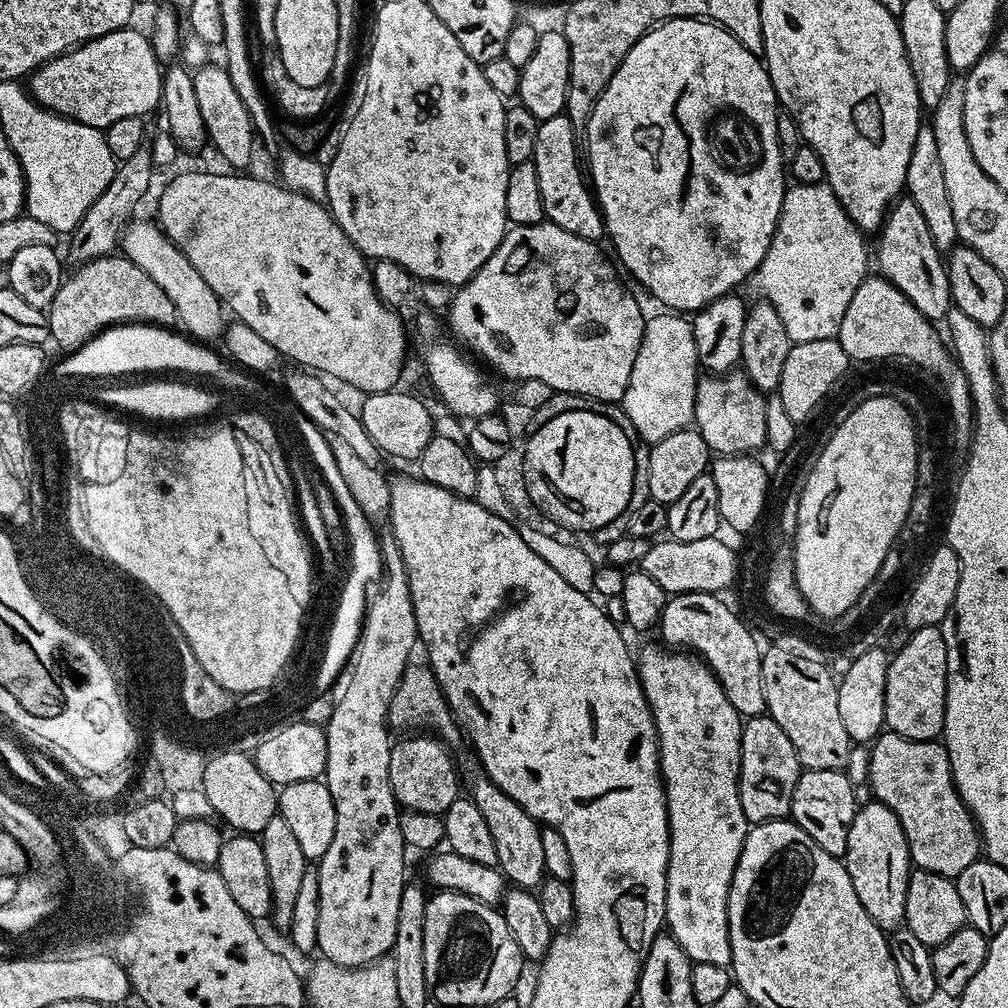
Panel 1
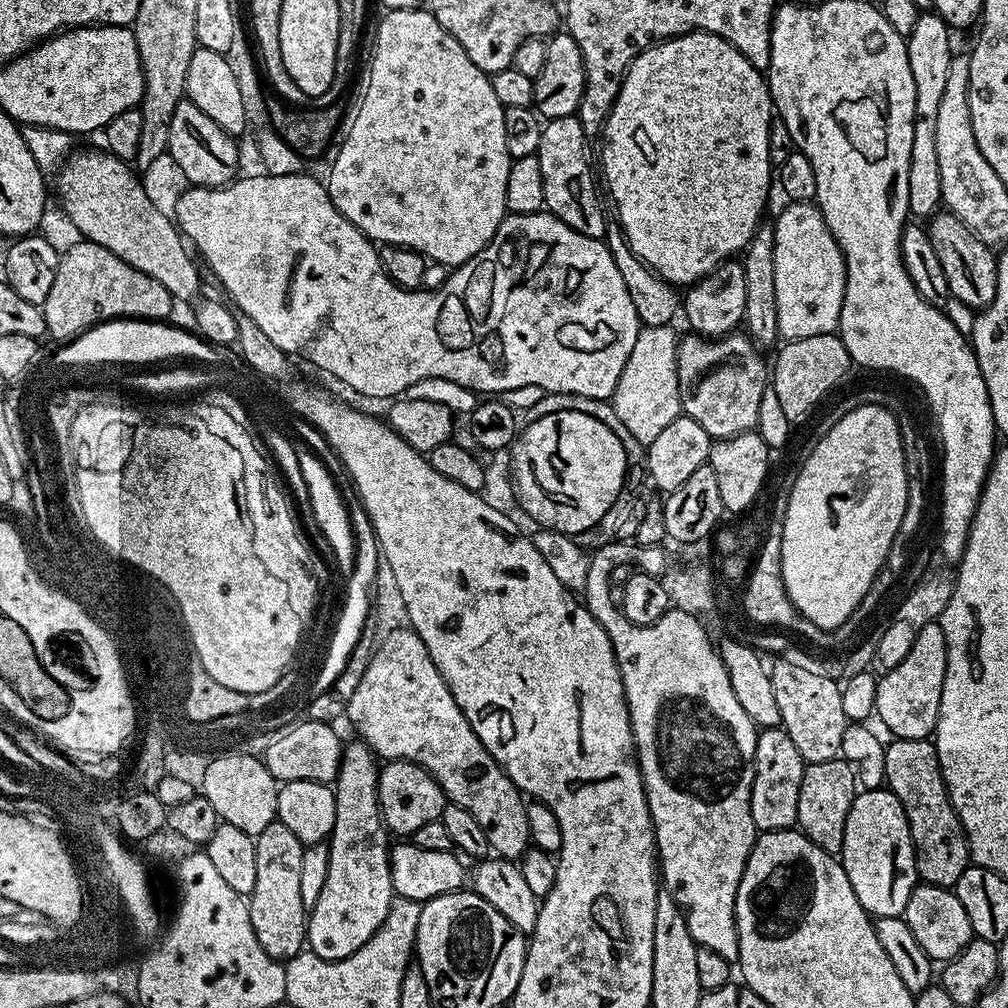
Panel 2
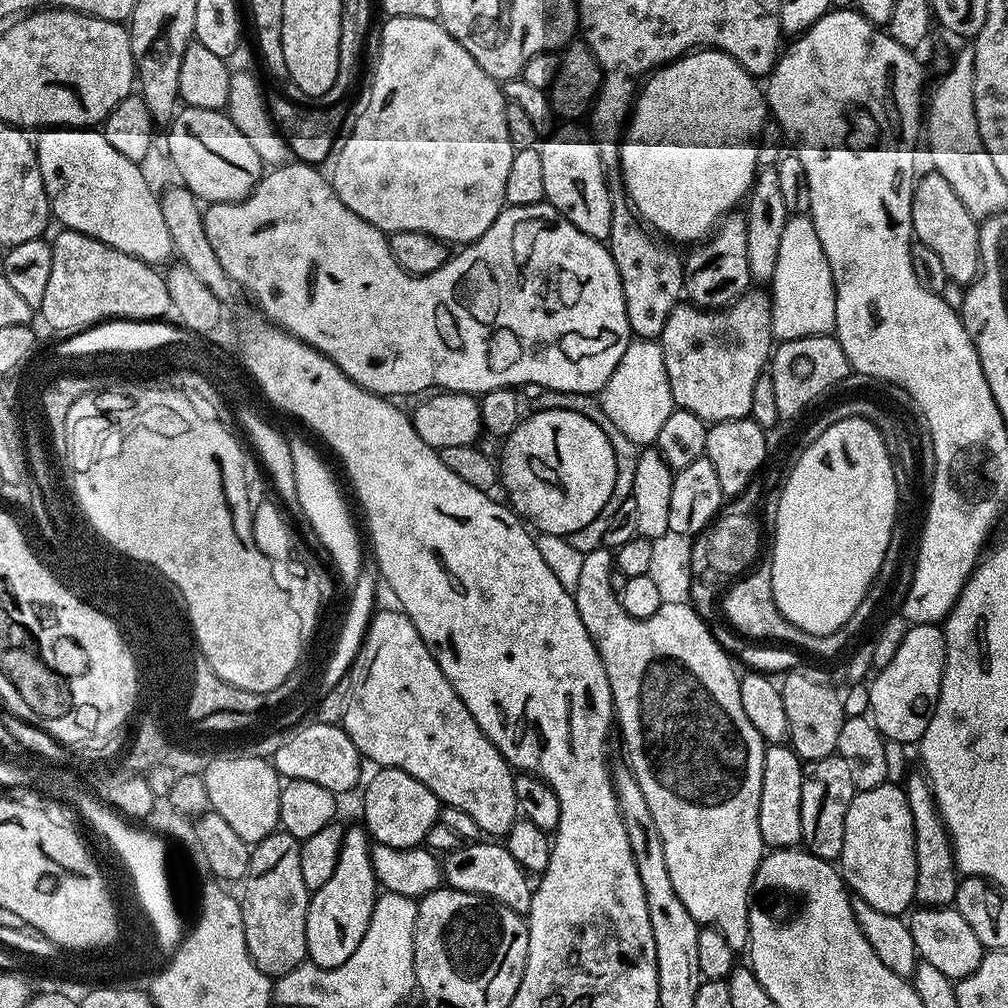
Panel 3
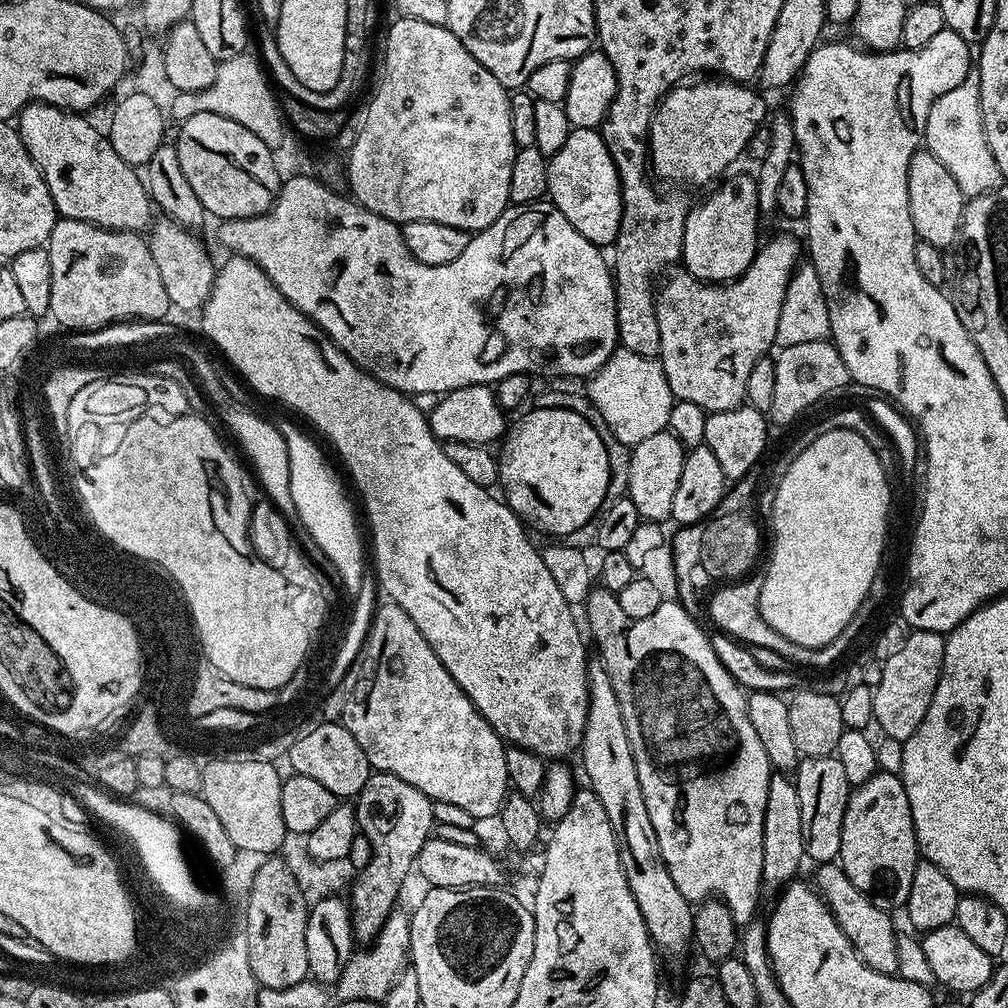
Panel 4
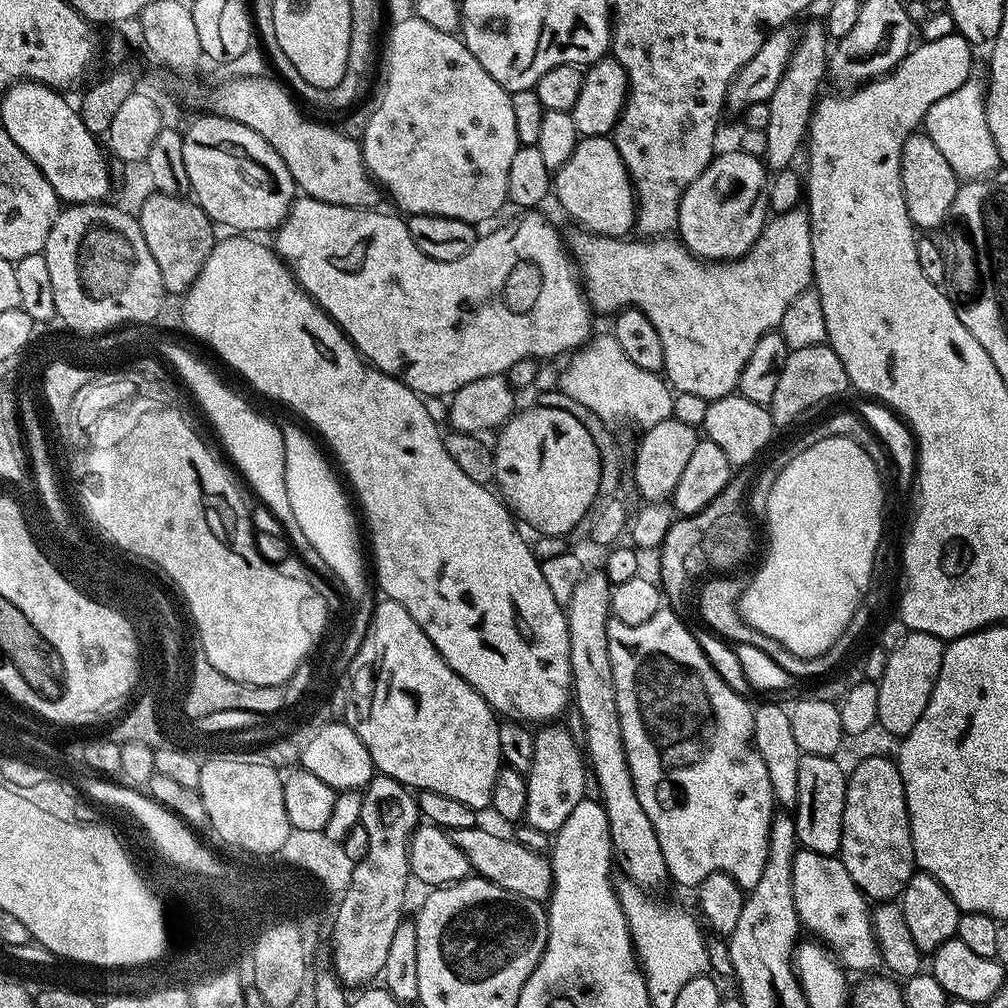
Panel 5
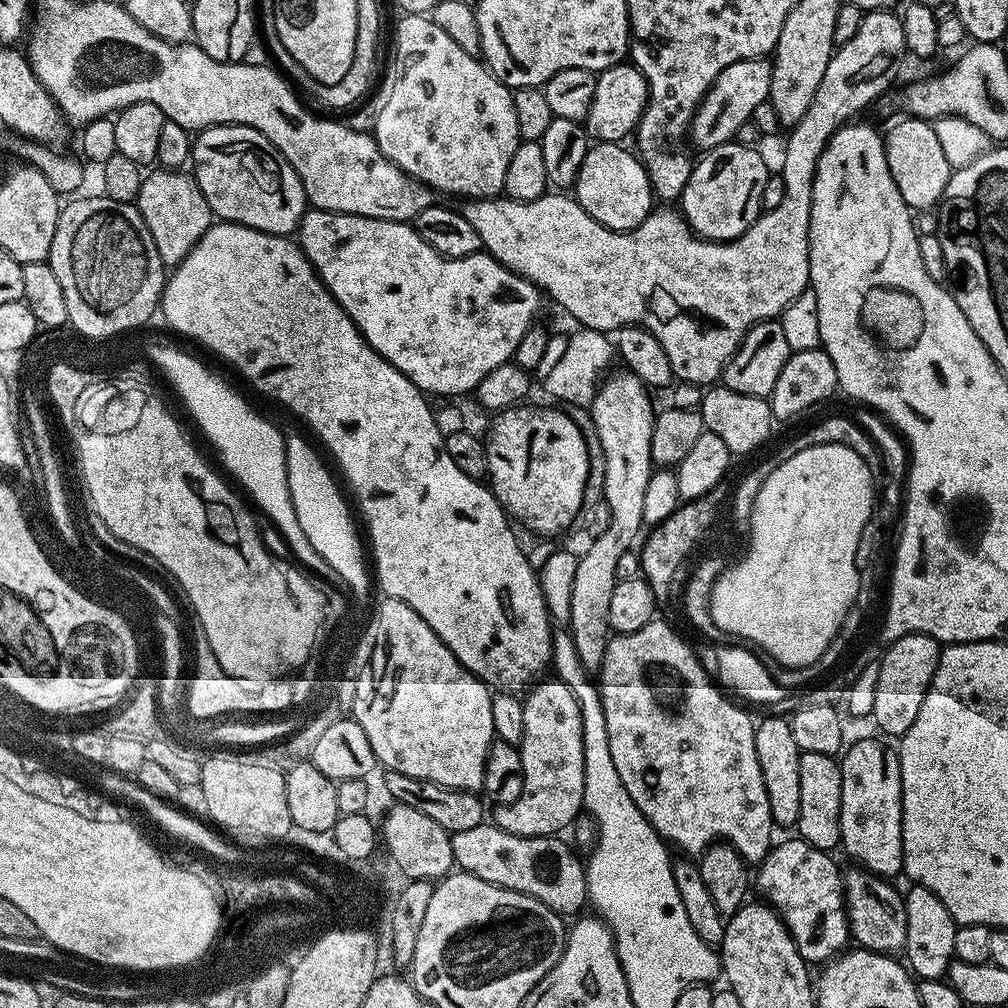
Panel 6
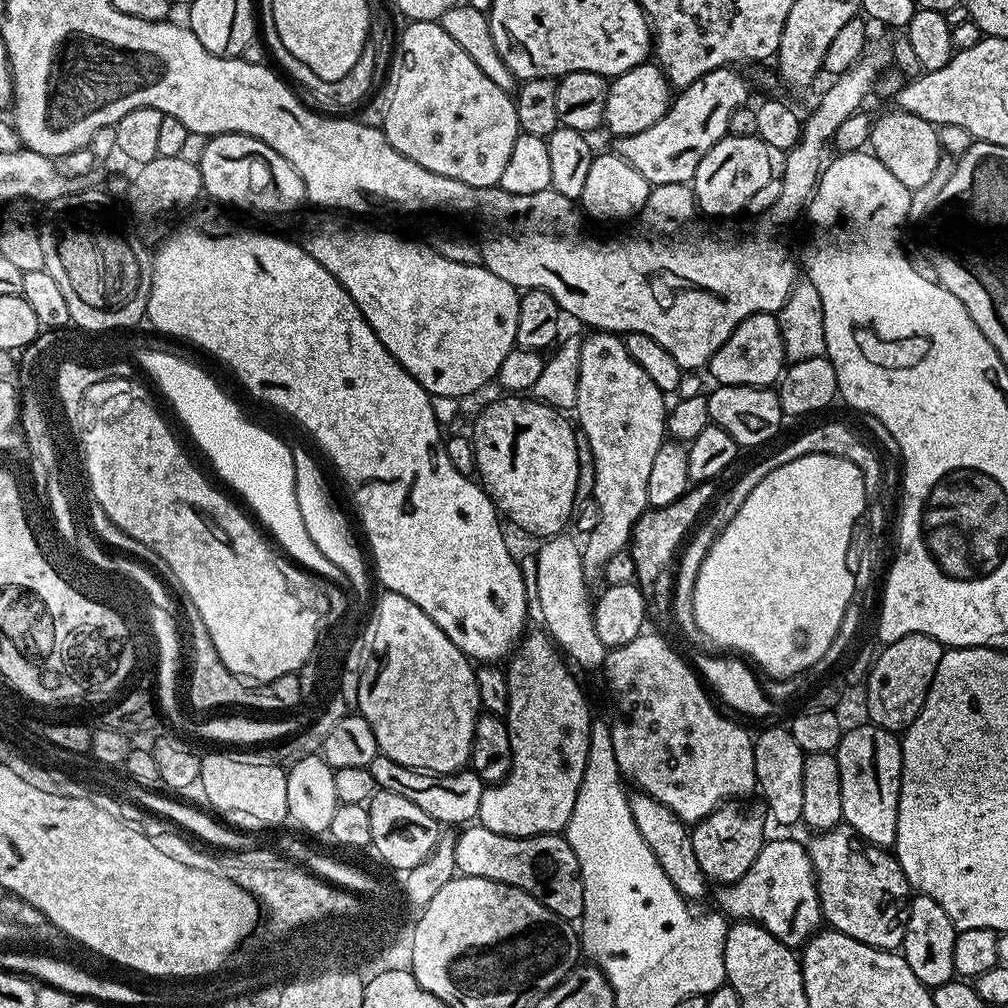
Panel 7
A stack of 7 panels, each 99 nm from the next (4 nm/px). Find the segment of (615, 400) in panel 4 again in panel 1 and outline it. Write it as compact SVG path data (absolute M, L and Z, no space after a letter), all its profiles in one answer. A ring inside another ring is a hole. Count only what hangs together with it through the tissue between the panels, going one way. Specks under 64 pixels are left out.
M649 315L644 321L642 342L630 382L622 401L626 418L634 424L634 433L643 443L653 446L672 432L687 429L694 420L694 402L698 383L698 361L692 325L683 315Z

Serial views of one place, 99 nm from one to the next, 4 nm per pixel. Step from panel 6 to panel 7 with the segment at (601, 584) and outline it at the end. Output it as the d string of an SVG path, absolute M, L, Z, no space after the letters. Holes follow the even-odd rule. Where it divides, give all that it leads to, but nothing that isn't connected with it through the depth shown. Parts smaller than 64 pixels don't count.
M592 330L580 342L580 373L578 374L578 398L574 409L575 419L578 421L579 431L583 439L590 442L592 451L592 495L598 510L598 522L594 530L586 534L588 541L582 544L582 566L585 581L601 579L604 567L618 553L629 547L632 531L638 518L648 511L648 495L646 485L650 483L650 469L654 467L654 454L666 442L666 406L664 408L665 393L650 382L646 370L632 356L627 343L615 332Z

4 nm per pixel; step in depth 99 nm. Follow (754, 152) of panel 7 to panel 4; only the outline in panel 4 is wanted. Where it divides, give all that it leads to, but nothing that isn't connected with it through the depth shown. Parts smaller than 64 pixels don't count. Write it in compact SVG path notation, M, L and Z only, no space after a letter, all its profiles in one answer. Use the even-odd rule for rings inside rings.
M751 175L732 176L718 184L697 208L695 205L688 213L682 257L686 271L696 280L709 284L731 282L743 276L752 259L756 257L756 231L759 230L762 219L758 206L758 190Z

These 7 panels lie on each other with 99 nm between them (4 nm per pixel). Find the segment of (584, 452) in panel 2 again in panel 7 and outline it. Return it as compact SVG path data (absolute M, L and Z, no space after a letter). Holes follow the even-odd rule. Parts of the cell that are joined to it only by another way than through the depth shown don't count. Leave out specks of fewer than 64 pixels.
M512 394L486 411L490 423L508 419L509 428L488 424L474 440L476 471L484 491L505 517L508 515L522 531L539 538L561 535L578 504L576 487L582 469L575 446L578 432L573 421L564 416L561 409Z

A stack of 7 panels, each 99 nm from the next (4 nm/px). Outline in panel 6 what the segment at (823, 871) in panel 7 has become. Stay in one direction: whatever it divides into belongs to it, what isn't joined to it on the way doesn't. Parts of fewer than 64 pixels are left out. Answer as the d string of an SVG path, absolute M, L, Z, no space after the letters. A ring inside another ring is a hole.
M856 866L848 871L844 877L845 908L848 911L849 933L851 939L861 948L869 948L872 952L885 954L900 954L906 946L906 906L901 889L896 889L895 883L889 882L885 877L876 876L873 872L865 872Z

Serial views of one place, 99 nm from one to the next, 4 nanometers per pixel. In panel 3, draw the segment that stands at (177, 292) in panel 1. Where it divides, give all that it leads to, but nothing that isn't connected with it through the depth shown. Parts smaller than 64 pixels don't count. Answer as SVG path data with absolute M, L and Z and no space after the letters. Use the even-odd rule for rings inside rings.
M45 128L39 135L40 137L35 137L34 147L36 149L36 157L38 158L38 166L42 170L42 182L46 186L48 207L51 215L54 217L55 223L57 220L60 226L63 226L69 232L81 232L98 242L106 242L106 246L114 246L114 250L122 250L122 254L130 254L134 258L138 258L142 262L153 266L161 266L160 264L164 263L164 265L167 265L173 259L174 251L171 236L166 228L165 219L162 218L160 196L154 190L150 190L149 186L146 186L145 179L142 178L142 170L137 161L118 154L118 150L114 150L114 146L110 146L110 142L106 142L104 133L100 130L90 128Z

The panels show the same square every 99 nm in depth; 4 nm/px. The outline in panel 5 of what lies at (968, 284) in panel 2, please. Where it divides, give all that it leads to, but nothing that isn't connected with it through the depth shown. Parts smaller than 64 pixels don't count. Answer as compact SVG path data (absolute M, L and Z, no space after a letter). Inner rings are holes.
M917 130L906 138L902 146L900 177L906 210L913 225L920 230L932 230L928 228L936 228L940 223L941 227L949 219L956 197L958 177L954 170L950 170L950 162L946 162L942 150L938 150L938 146L934 146L934 142L930 142L930 138L923 131Z

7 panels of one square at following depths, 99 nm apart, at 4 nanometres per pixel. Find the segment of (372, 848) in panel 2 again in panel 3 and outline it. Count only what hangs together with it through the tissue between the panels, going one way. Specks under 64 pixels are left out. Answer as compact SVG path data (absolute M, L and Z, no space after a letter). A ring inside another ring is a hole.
M345 827L334 874L330 874L326 886L311 893L306 914L306 946L308 960L319 967L342 966L354 954L370 926L371 912L378 897L374 866L370 862L371 849L370 837L363 827Z

